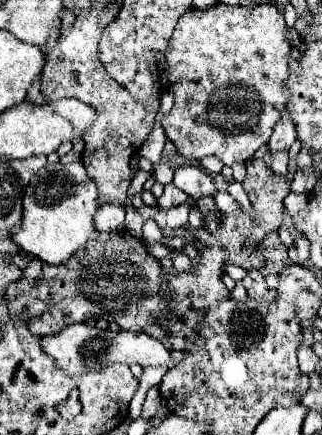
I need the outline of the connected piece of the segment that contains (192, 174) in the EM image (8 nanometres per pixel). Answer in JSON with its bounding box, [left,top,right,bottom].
[173,166,217,198]

